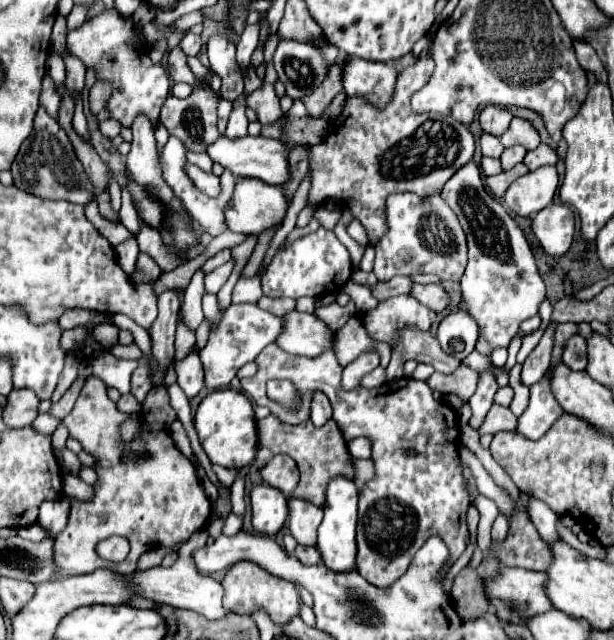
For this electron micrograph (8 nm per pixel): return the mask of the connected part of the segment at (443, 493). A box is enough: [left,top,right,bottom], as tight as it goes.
[242,343,470,587]

